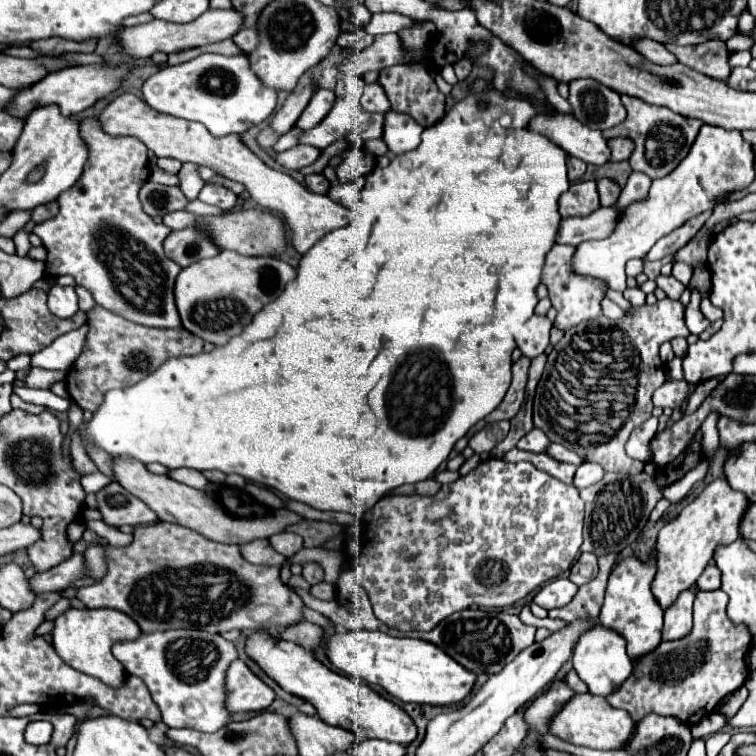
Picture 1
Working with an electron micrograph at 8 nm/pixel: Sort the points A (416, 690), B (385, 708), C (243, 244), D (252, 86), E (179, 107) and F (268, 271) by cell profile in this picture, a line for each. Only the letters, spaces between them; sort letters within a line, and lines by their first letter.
A
B
C
D E
F

